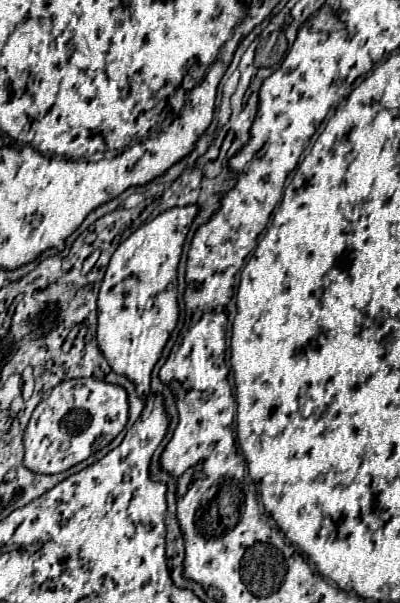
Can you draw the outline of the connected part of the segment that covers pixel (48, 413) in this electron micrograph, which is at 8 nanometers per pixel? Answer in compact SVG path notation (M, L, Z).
M99 379L63 381L47 399L37 405L25 429L23 465L41 475L63 473L99 449L107 447L127 425L127 413L129 405L123 387L103 383Z

